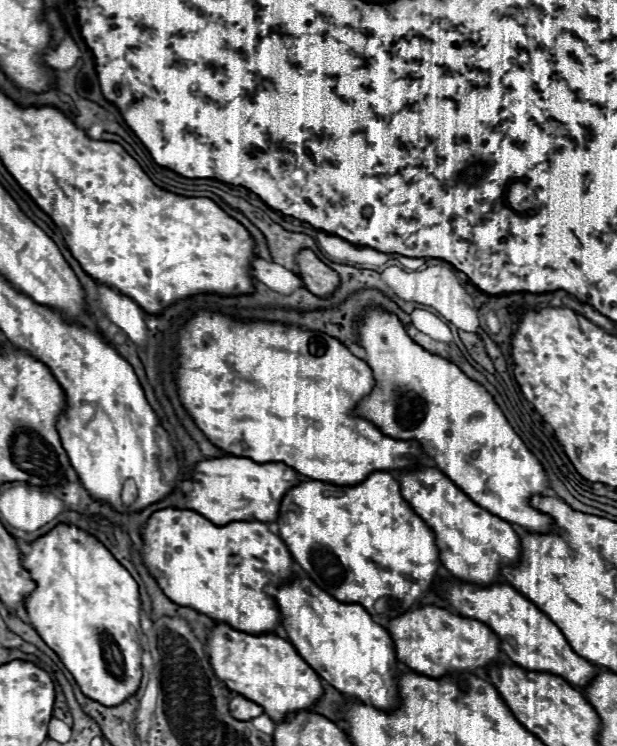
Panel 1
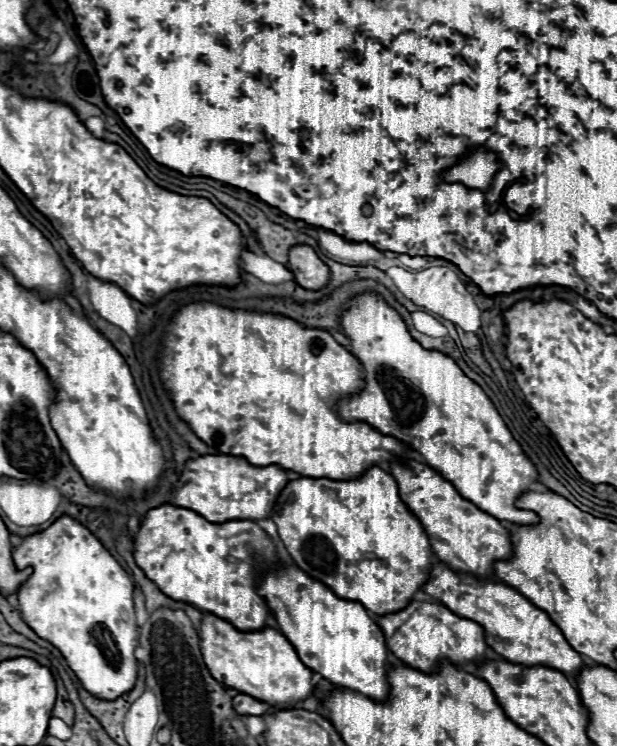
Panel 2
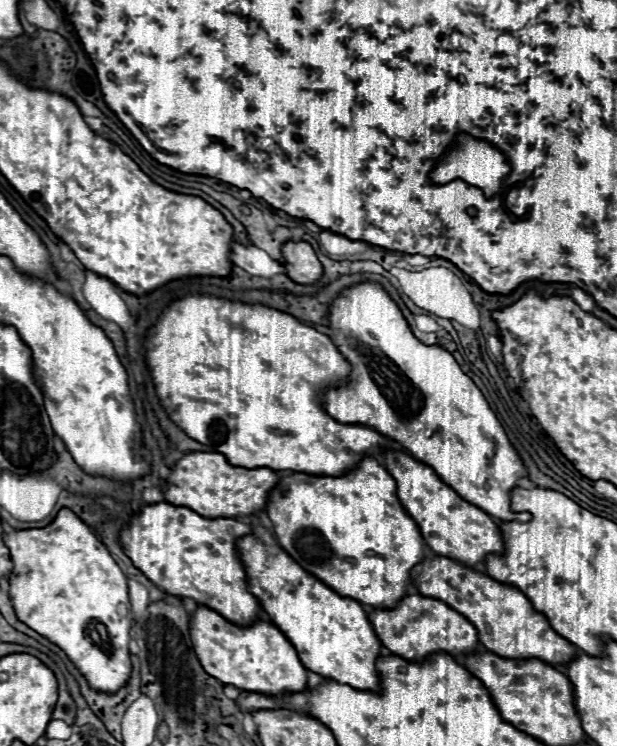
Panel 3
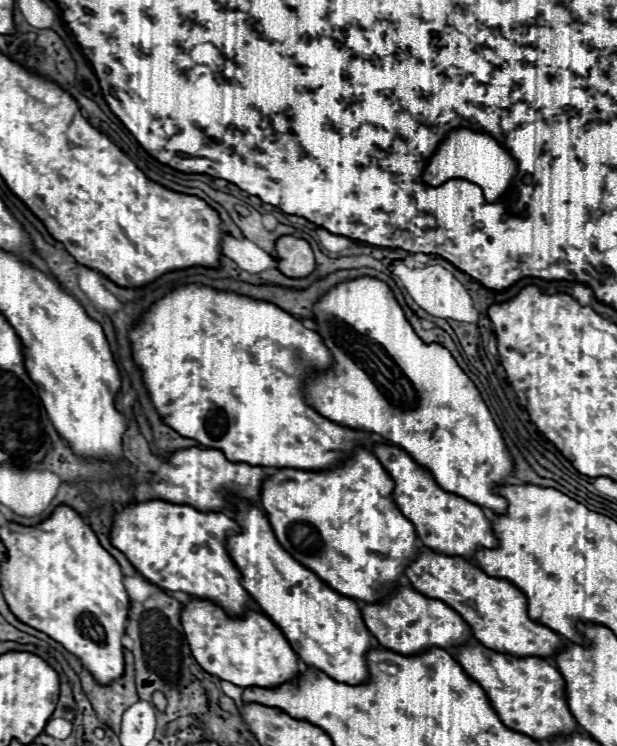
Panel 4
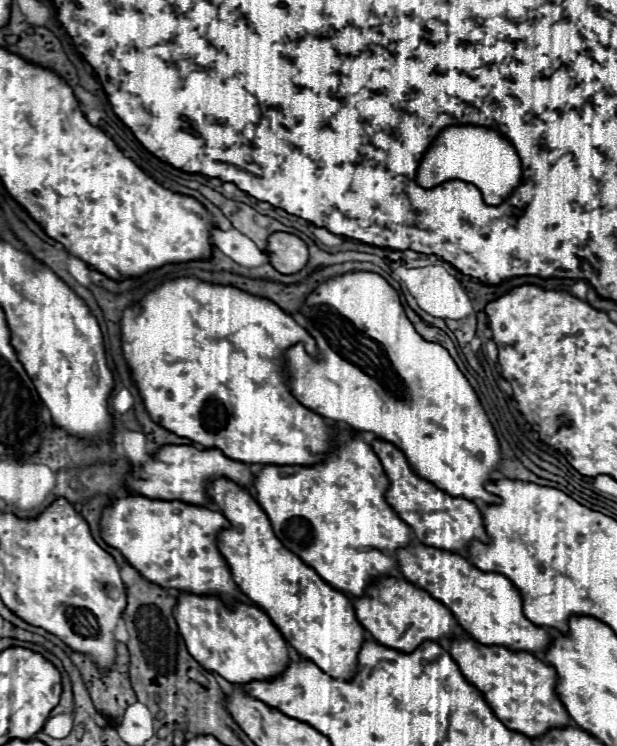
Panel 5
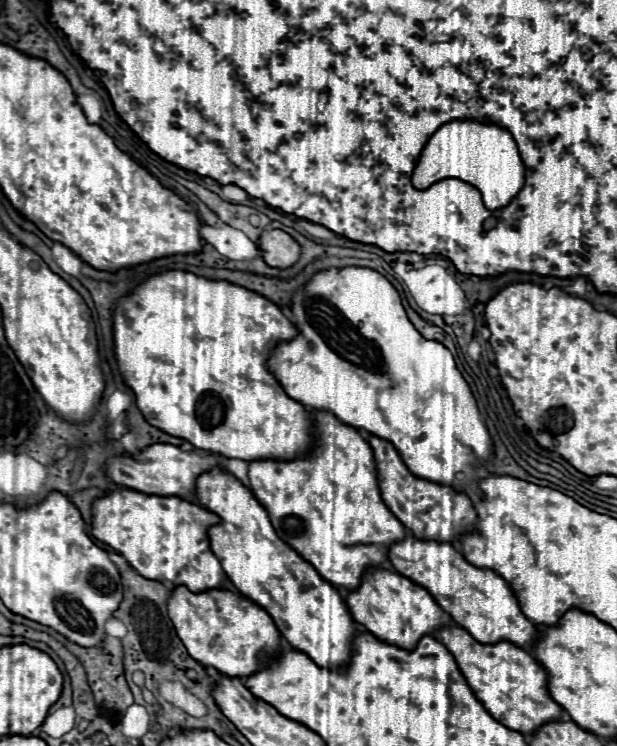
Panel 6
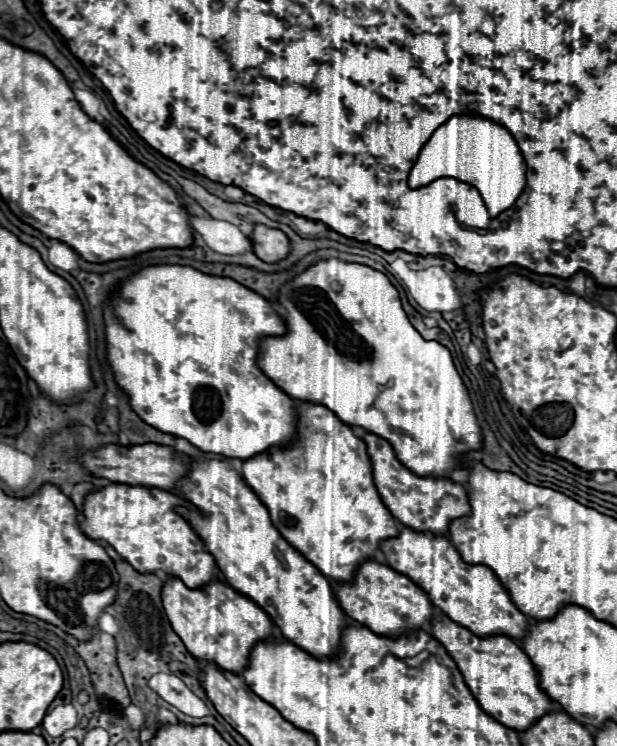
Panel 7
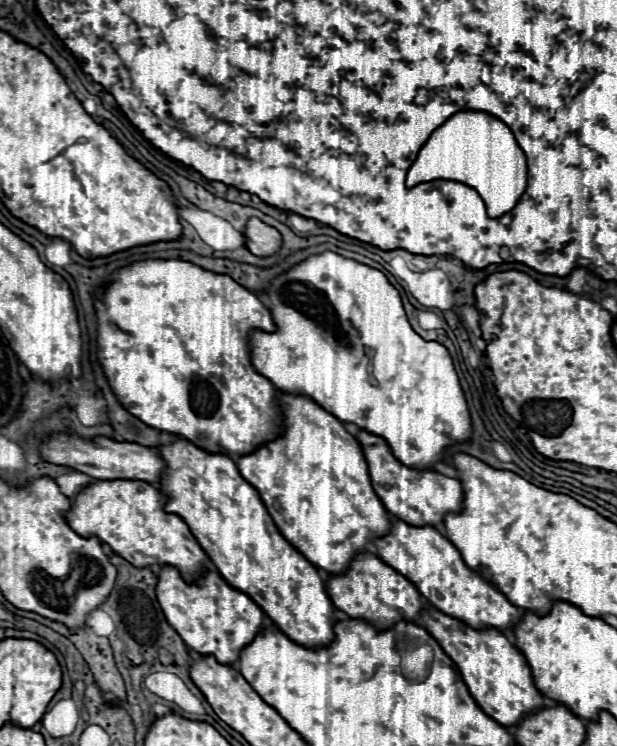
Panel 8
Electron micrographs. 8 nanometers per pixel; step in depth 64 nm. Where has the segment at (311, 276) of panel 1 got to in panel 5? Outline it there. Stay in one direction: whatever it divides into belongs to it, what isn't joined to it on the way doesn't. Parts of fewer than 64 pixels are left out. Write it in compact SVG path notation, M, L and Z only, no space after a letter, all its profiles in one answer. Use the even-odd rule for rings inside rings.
M276 232L268 238L270 264L282 274L296 274L308 264L308 246L298 236Z

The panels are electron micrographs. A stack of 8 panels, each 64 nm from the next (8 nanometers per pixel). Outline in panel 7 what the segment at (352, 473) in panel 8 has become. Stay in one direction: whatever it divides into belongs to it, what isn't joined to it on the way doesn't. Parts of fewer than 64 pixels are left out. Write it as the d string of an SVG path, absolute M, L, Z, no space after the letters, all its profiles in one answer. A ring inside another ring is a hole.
M298 402L298 438L288 448L270 448L244 462L244 480L268 508L272 524L282 538L314 564L326 578L352 582L354 572L366 560L372 560L378 544L400 534L400 524L388 512L372 480L372 462L362 438L354 436L350 426L340 422L328 408Z

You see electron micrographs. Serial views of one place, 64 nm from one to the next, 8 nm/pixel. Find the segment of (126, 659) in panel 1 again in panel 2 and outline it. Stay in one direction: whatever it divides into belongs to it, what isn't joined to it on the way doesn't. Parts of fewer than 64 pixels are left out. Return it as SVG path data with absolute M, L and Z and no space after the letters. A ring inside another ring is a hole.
M62 516L44 532L22 538L22 544L14 546L14 562L20 570L28 566L34 570L26 584L18 590L18 604L22 608L24 622L40 638L48 640L60 650L68 666L82 682L82 688L100 700L116 700L118 696L130 692L138 678L138 662L134 656L138 646L134 582L114 560L114 556L102 546L102 542L70 516Z

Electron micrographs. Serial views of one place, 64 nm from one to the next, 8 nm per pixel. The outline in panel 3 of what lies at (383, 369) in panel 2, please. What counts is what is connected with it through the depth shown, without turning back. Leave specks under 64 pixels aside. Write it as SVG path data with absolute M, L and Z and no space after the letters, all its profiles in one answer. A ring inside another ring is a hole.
M364 282L346 288L330 306L328 314L330 338L336 348L352 364L350 382L340 388L330 388L322 396L326 412L342 424L362 424L378 430L412 452L416 460L434 468L434 472L454 488L464 500L482 508L490 516L504 522L530 522L528 512L512 512L510 492L518 486L520 478L528 476L528 470L508 440L502 424L488 406L480 388L468 378L454 356L440 346L424 346L410 330L400 308L390 300L382 286Z

